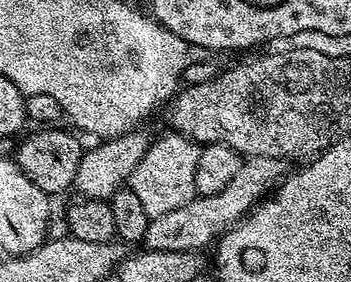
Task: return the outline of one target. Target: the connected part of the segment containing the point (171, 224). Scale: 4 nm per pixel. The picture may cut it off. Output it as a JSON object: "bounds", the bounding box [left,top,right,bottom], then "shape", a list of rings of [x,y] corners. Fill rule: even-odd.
{"bounds":[143,157,285,251],"shape":[[[274,157],[246,158],[231,182],[220,192],[197,196],[192,201],[150,218],[143,239],[145,249],[154,251],[201,251],[203,247],[217,241],[236,222],[242,220],[262,198],[267,197],[285,175],[285,161]]]}

